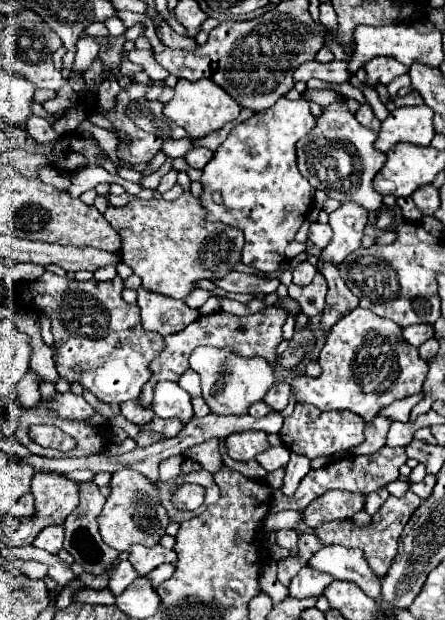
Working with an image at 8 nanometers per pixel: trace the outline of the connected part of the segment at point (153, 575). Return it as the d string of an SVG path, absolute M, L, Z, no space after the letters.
M173 563L171 565L159 565L151 573L147 573L145 577L151 581L153 589L157 589L157 585L161 585L163 581L167 581L173 575L173 571L175 571L175 565Z

